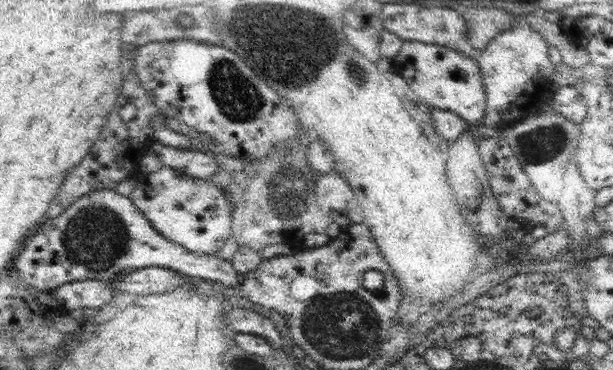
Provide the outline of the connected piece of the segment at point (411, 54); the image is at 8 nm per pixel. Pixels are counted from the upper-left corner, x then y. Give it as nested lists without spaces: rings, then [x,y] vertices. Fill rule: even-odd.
[[[402,40],[400,51],[388,59],[385,65],[405,95],[420,111],[435,107],[451,110],[469,125],[482,129],[486,110],[484,81],[479,64],[468,56],[462,46]]]

